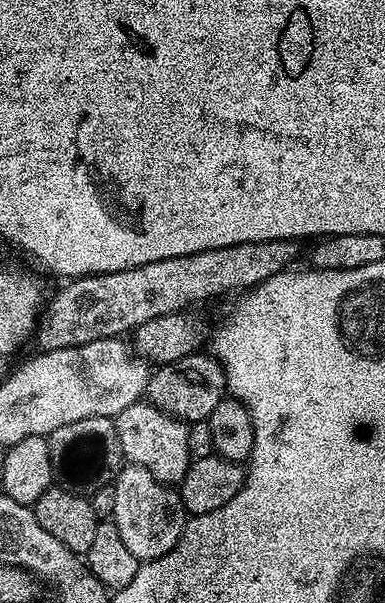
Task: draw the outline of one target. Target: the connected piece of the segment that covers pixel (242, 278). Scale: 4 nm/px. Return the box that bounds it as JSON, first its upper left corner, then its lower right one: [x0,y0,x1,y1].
[36,240,298,351]

